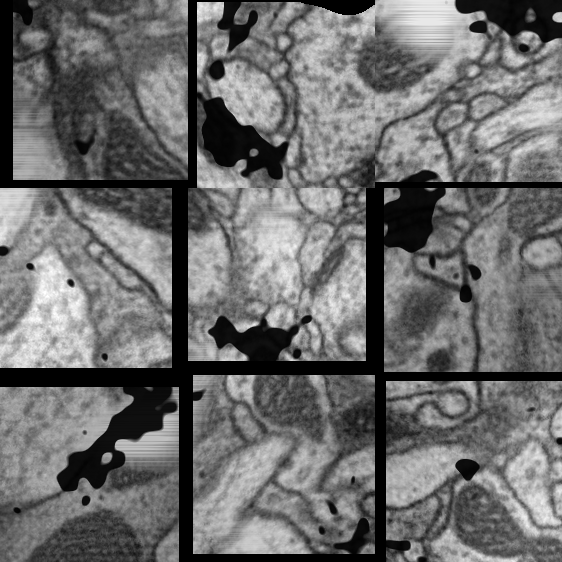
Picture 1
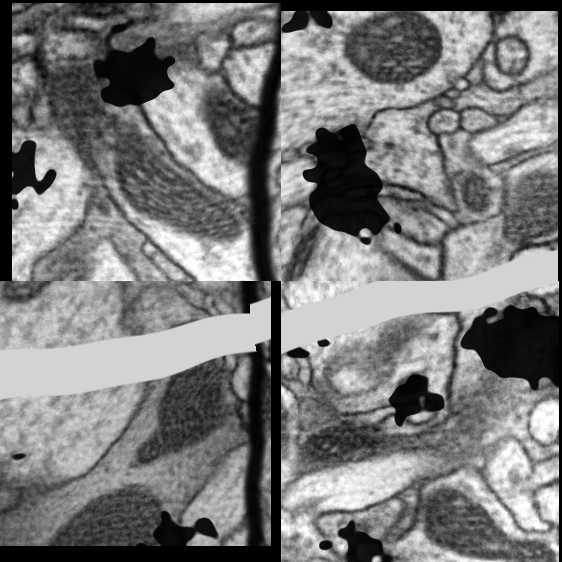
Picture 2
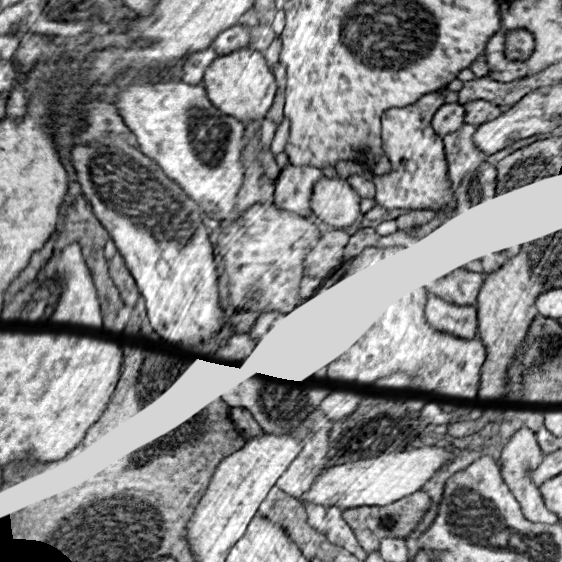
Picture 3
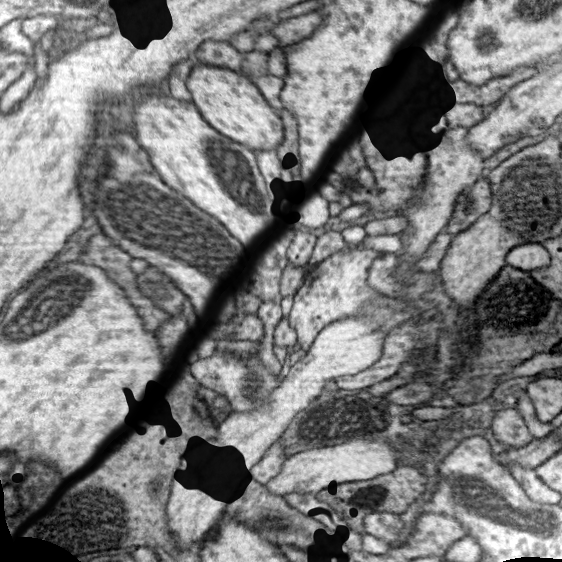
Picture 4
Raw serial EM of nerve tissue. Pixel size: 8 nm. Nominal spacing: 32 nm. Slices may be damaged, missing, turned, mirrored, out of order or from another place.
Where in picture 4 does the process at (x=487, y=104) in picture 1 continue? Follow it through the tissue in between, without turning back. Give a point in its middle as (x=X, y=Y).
(x=461, y=116)

